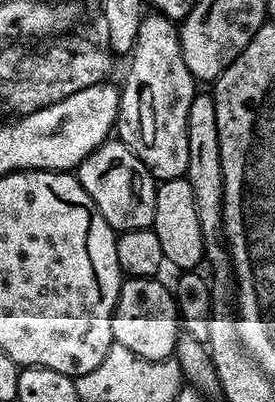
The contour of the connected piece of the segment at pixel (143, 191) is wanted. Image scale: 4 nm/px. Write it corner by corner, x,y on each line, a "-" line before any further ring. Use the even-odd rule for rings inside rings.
119,140
103,142
99,148
78,167
78,177
82,188
94,200
98,212
110,224
113,230
147,230
154,220
154,200
156,199
157,179
151,172
130,152
130,148

